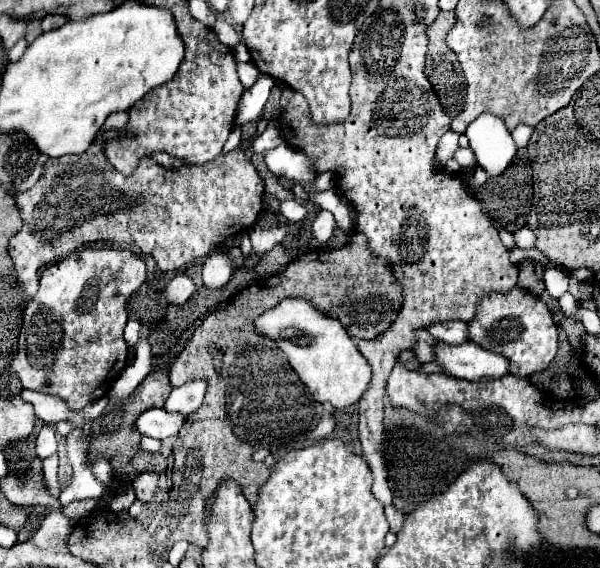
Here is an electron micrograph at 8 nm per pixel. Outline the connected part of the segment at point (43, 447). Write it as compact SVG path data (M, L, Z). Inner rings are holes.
M48 425L42 427L38 439L36 439L36 451L42 459L50 457L52 453L56 453L56 437L54 437L54 431L48 431Z

